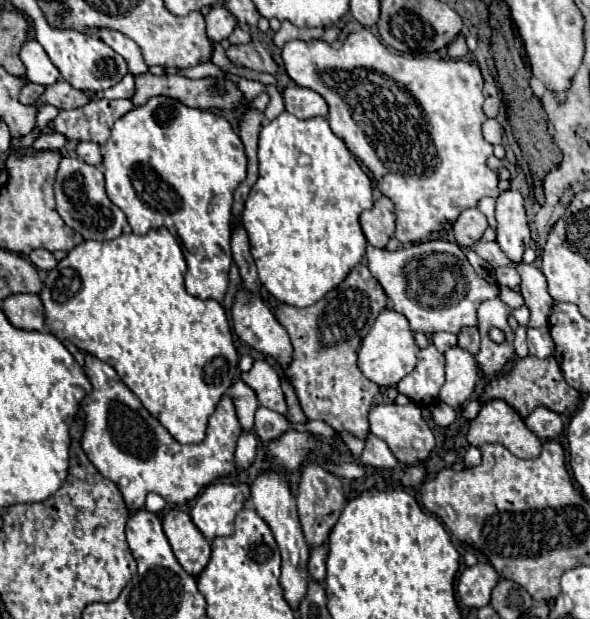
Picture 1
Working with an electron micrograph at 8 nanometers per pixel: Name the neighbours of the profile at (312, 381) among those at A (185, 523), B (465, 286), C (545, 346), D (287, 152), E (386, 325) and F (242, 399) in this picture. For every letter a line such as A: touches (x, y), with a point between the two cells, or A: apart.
A: apart
B: touches (377, 281)
C: apart
D: touches (325, 293)
E: touches (360, 346)
F: apart

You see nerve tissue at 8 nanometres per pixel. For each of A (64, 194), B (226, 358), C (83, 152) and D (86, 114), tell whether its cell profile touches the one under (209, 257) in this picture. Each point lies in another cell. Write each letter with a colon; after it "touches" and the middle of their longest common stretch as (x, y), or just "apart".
A: touches (110, 198)
B: touches (184, 261)
C: touches (102, 157)
D: touches (114, 124)

